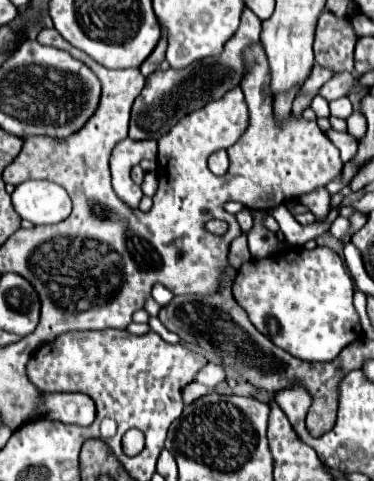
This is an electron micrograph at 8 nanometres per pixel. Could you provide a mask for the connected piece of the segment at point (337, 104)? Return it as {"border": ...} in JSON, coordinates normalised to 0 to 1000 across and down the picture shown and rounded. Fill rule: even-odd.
{"border":[[[909,202],[898,210],[882,210],[882,235],[893,243],[909,243],[909,247],[925,247],[936,235],[941,235],[941,214],[930,202]]]}

